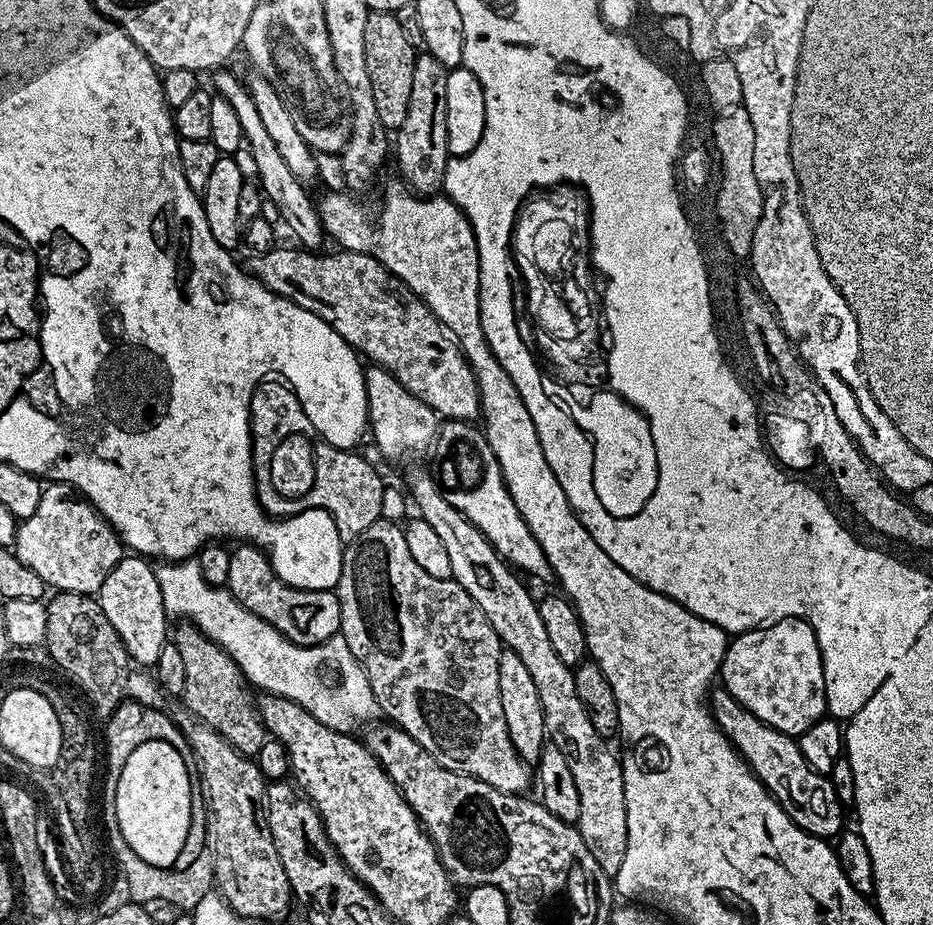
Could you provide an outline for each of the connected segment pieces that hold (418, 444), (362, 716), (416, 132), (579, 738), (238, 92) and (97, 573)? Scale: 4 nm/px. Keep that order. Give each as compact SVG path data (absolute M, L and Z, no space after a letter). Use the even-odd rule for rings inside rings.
M372 366L365 371L364 385L368 399L368 422L370 436L376 439L380 452L388 460L396 460L407 452L420 452L435 441L438 416L432 408L423 404L406 390L406 387L386 369Z
M199 561L164 562L155 569L164 612L170 618L187 620L205 632L218 646L222 646L222 650L226 650L226 654L234 658L234 662L242 670L244 679L253 689L261 688L259 690L261 693L281 696L302 706L311 716L318 718L318 722L322 722L327 728L332 728L336 732L355 733L357 731L355 728L359 724L367 725L381 715L380 704L374 698L374 690L370 690L370 682L364 673L364 667L354 658L354 654L350 654L343 636L334 635L324 644L315 644L309 648L292 644L285 636L278 634L274 626L250 614L225 587L208 584L201 572Z
M421 51L414 66L414 83L410 89L410 114L406 114L406 122L394 132L394 160L400 167L399 179L417 196L425 198L435 196L443 189L446 166L450 159L448 151L448 73L450 69L442 66L438 58Z
M424 468L410 469L408 488L411 503L420 511L417 512L419 519L428 523L434 534L438 534L442 547L450 557L452 579L460 583L462 590L474 598L482 614L486 614L501 645L522 658L526 671L538 689L547 739L558 746L558 750L562 750L570 771L574 773L578 802L582 802L575 827L582 834L582 842L586 842L586 850L594 854L594 862L602 866L609 878L615 877L618 866L622 866L622 858L626 858L628 841L624 766L621 757L608 749L609 741L600 736L598 730L594 730L594 722L590 722L590 714L586 714L582 698L578 698L578 690L574 690L573 669L568 668L566 662L562 662L562 658L558 658L556 651L550 647L550 637L546 635L546 625L542 623L537 597L528 593L527 586L519 580L521 577L513 571L507 560L496 553L492 543L464 515L454 510L454 506L450 506L433 473L431 476Z
M213 71L210 76L213 84L211 84L211 87L214 89L215 95L226 98L226 102L230 102L230 106L234 106L234 110L238 110L238 118L242 122L246 152L252 155L252 164L256 167L257 172L255 175L258 177L258 183L265 197L270 201L271 207L272 204L276 207L276 212L284 219L285 226L296 235L297 241L295 243L301 249L323 249L326 233L320 221L317 201L308 197L308 192L304 189L307 188L305 181L297 178L294 170L290 170L290 166L286 166L282 154L278 154L278 146L274 146L274 141L270 139L266 125L262 123L262 117L258 115L258 109L254 106L254 98L248 93L245 81L239 80L234 73L228 71Z
M52 482L40 493L38 510L30 518L19 521L14 545L22 566L30 566L49 589L67 592L70 586L80 590L83 584L98 586L106 582L110 570L126 555L112 525L74 491L71 484Z

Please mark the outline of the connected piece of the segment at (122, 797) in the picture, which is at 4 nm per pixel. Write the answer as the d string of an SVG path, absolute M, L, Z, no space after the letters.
M167 740L146 742L138 746L138 750L130 754L130 758L126 758L122 774L118 778L117 824L123 829L130 849L134 850L143 862L162 869L173 867L191 826L193 785L194 780L190 775L190 764L185 753L179 752Z

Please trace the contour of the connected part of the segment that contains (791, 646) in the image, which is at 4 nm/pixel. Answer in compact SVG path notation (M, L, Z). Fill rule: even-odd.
M794 616L776 618L759 628L752 628L749 632L733 635L728 641L728 649L724 651L718 676L722 687L735 700L742 702L746 710L793 738L799 738L815 723L825 719L827 712L824 711L830 704L830 697L826 694L824 659L820 653L816 632L807 620L797 620Z

